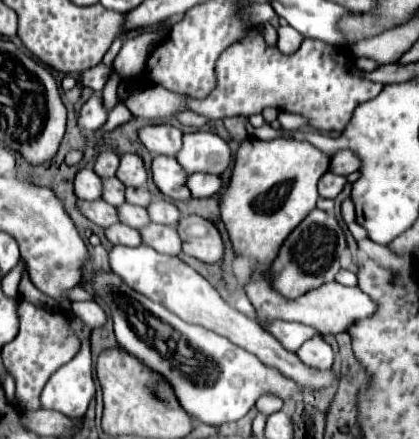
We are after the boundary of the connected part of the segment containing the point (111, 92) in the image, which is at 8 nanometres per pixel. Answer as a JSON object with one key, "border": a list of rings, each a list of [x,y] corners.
{"border":[[[116,73],[114,75],[114,79],[106,85],[106,89],[102,91],[102,99],[104,99],[104,103],[106,103],[106,109],[112,109],[114,107],[114,103],[118,101],[118,97],[116,97],[116,89],[118,89],[118,83],[120,83],[122,79],[120,79],[120,75]]]}

